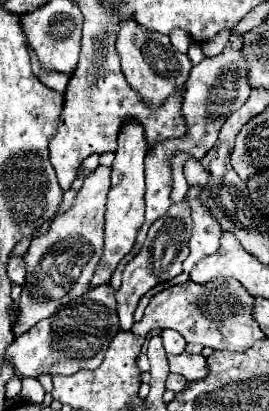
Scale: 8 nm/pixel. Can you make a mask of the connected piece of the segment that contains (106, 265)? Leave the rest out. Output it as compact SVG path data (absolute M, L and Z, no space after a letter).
M128 121L118 137L118 149L116 159L112 165L112 187L108 191L106 201L106 227L104 227L104 253L100 257L100 263L96 267L96 273L90 279L90 289L104 285L110 281L116 265L120 259L130 253L136 233L144 223L144 157L146 157L146 141L144 131L138 127L136 121Z

